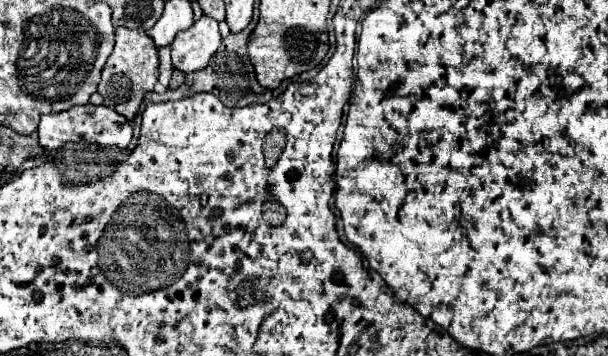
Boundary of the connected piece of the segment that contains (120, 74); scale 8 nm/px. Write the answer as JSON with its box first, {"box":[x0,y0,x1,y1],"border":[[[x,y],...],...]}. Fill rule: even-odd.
{"box":[99,28,159,120],"border":[[[117,28],[117,42],[113,48],[113,54],[109,56],[99,82],[99,94],[103,96],[103,104],[117,110],[127,120],[133,120],[145,94],[153,92],[159,76],[159,56],[153,46],[153,40],[145,34],[145,30],[129,30],[129,28]]]}

